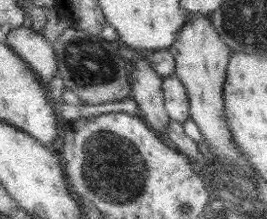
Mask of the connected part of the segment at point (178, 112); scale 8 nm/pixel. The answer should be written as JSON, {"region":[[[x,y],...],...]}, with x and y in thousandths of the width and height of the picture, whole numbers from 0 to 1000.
{"region":[[[659,347],[610,361],[618,493],[644,548],[685,566],[719,543],[708,425],[682,365]]]}

